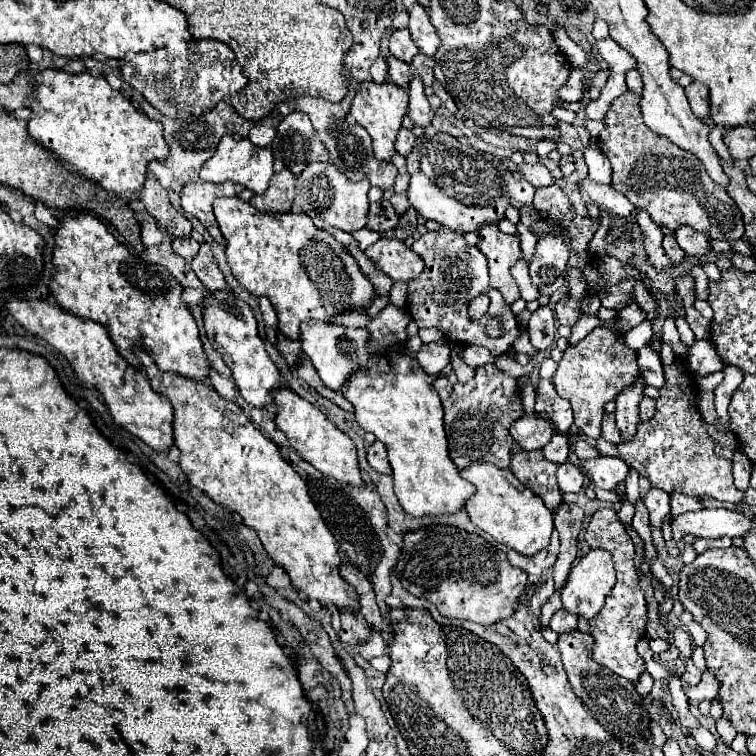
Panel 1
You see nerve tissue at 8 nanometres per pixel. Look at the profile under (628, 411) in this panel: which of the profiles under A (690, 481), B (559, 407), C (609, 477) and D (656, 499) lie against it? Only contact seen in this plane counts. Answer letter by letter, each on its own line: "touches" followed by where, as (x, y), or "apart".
A: touches (633, 437)
B: apart
C: apart
D: apart

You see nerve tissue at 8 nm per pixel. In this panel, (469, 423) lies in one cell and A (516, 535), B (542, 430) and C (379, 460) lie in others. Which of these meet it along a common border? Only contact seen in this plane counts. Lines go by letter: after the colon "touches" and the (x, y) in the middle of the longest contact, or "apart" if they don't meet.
A: touches (485, 461)
B: touches (512, 424)
C: apart

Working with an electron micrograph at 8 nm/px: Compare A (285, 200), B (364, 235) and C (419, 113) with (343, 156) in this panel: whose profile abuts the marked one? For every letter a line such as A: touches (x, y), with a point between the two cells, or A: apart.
A: apart
B: apart
C: apart

